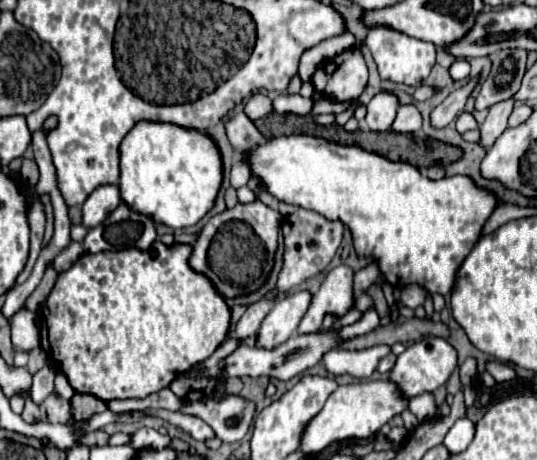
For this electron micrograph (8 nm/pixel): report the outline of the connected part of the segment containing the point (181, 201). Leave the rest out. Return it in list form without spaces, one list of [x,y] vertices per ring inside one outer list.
[[[137,122],[121,142],[119,166],[123,202],[171,228],[197,224],[215,206],[223,182],[223,158],[213,138],[171,122]]]

